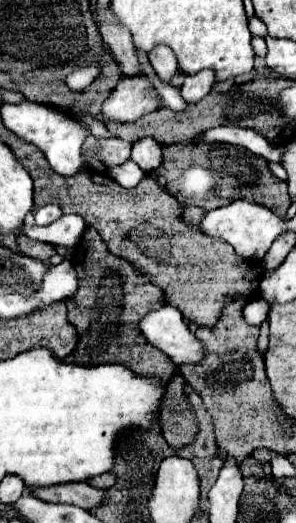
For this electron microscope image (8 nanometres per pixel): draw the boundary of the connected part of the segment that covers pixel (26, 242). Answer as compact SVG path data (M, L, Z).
M23 234L17 236L17 242L19 242L25 256L31 256L31 258L37 258L37 260L49 260L57 252L55 246L43 244L39 240L31 240L29 236L23 236Z

